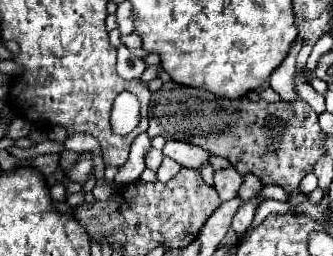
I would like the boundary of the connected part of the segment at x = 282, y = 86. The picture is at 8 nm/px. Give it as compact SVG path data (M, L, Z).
M300 40L296 42L294 47L290 49L288 57L284 59L284 63L272 73L270 77L270 87L284 99L284 101L294 101L298 99L296 91L294 91L294 61L302 48L302 43Z

